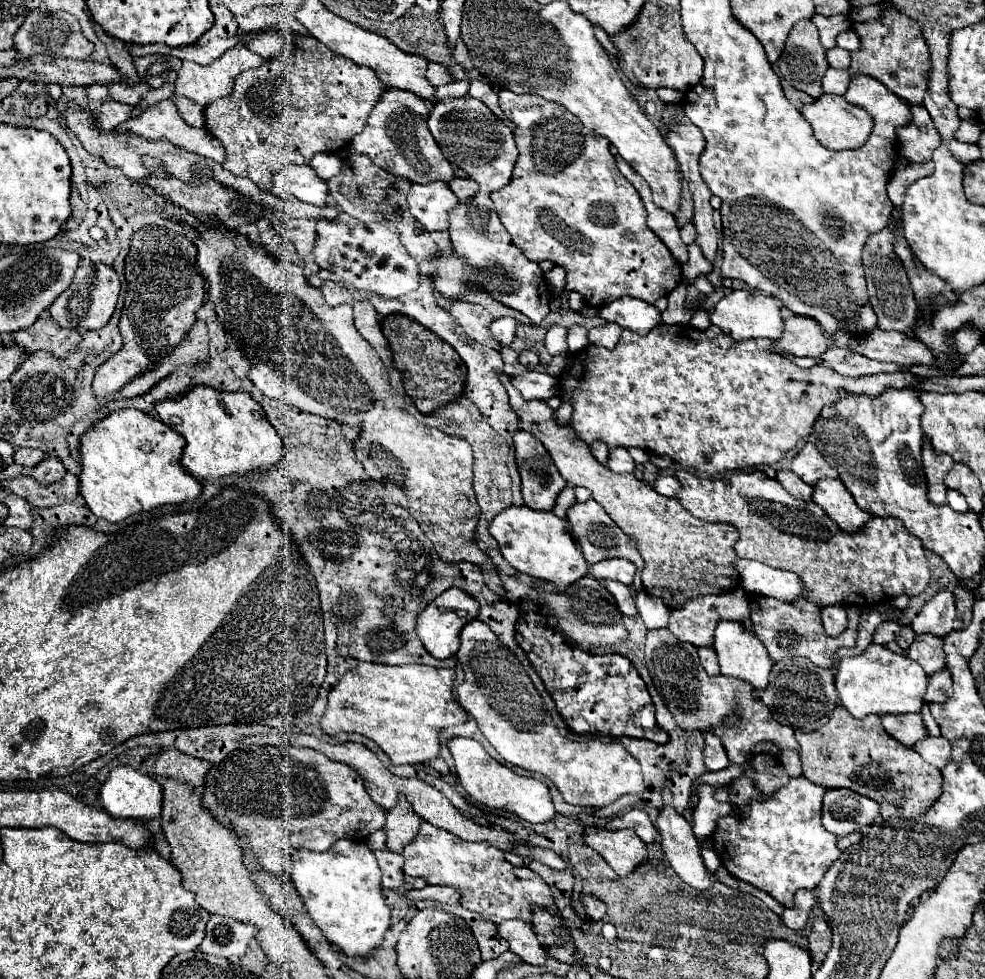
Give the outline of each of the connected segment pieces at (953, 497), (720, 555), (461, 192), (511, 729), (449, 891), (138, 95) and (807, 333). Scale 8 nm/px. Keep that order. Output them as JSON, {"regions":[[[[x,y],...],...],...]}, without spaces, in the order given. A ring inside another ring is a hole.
{"regions":[[[[948,490],[948,504],[950,504],[950,508],[956,510],[956,512],[966,512],[966,510],[968,510],[968,504],[966,504],[964,496],[958,494],[956,490]]],[[[498,372],[498,378],[508,392],[512,410],[522,422],[522,430],[534,434],[544,444],[562,478],[572,486],[588,488],[592,498],[608,512],[608,516],[638,542],[640,554],[646,562],[646,568],[642,570],[642,582],[648,594],[662,598],[670,608],[678,608],[690,598],[728,592],[740,582],[736,570],[732,568],[736,562],[732,546],[738,540],[738,530],[734,526],[702,522],[684,510],[676,498],[660,496],[652,486],[644,484],[634,474],[612,472],[592,456],[586,442],[574,434],[570,424],[556,422],[554,410],[546,402],[524,400],[522,394],[512,386],[510,374]],[[700,576],[712,580],[702,580]]],[[[452,178],[448,182],[448,186],[452,188],[452,192],[460,198],[460,200],[466,200],[466,198],[472,198],[474,192],[478,190],[478,184],[470,178]]],[[[472,620],[462,628],[456,658],[464,668],[464,682],[458,686],[458,704],[476,720],[480,732],[508,764],[544,774],[556,784],[562,798],[574,806],[600,808],[628,792],[644,792],[640,766],[620,742],[572,742],[558,732],[548,732],[556,730],[556,726],[546,724],[544,710],[532,706],[532,702],[542,702],[542,696],[516,654],[484,622]]],[[[426,886],[422,890],[408,890],[406,892],[408,900],[436,900],[442,904],[458,904],[462,894],[454,890],[454,886]]],[[[144,82],[137,83],[134,86],[123,83],[112,83],[107,86],[111,99],[124,102],[124,104],[132,104],[132,106],[140,104],[142,96],[149,89],[148,85]]],[[[792,316],[784,320],[782,338],[776,338],[770,350],[792,356],[820,356],[828,346],[828,336],[818,322],[806,316]]]]}

